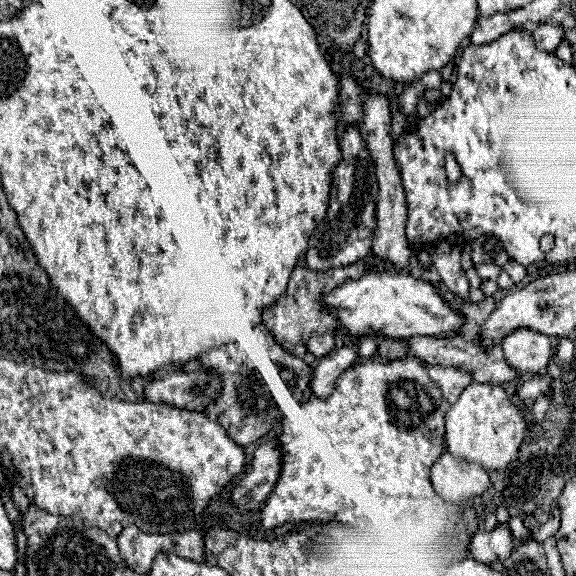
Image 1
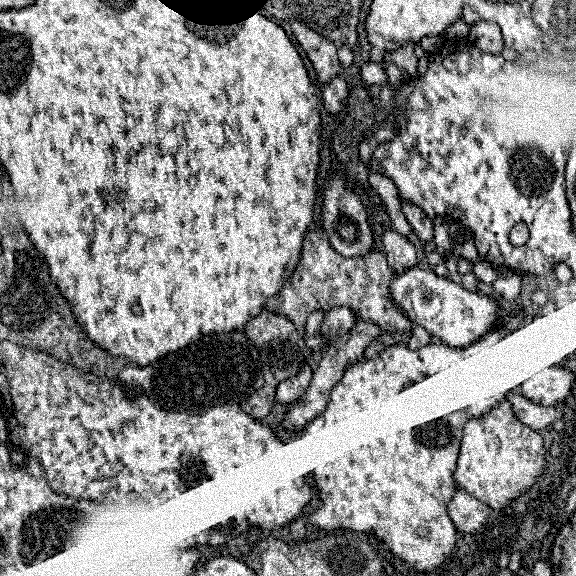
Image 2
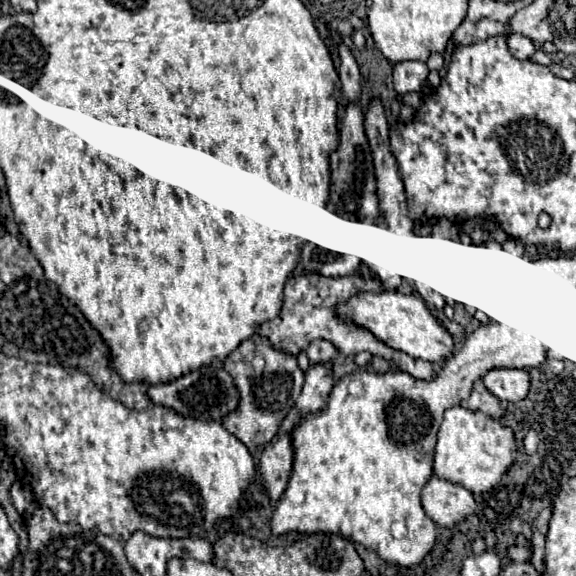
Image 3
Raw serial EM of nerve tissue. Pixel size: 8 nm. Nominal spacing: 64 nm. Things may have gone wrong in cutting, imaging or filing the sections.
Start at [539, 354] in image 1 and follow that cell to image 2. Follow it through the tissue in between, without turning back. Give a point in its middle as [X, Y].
[547, 385]

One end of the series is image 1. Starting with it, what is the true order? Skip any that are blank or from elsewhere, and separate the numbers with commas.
1, 3, 2

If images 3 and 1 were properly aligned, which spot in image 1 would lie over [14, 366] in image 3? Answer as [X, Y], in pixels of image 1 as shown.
[0, 369]

